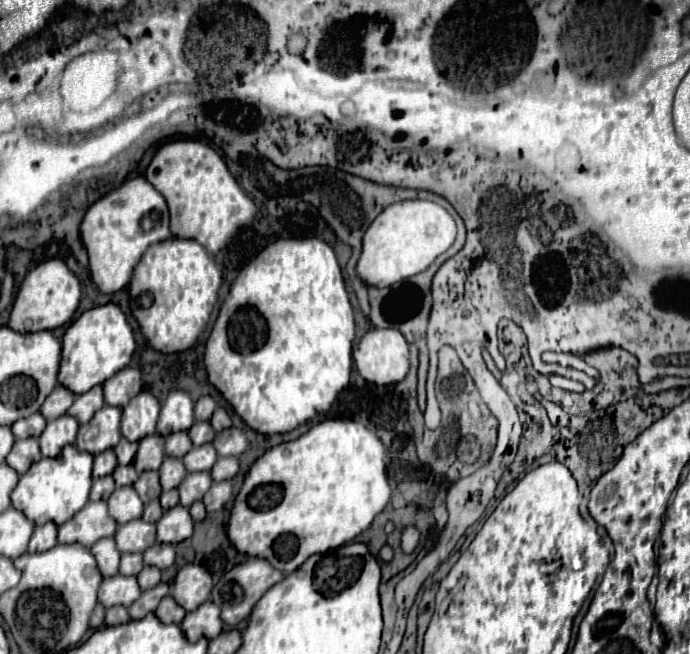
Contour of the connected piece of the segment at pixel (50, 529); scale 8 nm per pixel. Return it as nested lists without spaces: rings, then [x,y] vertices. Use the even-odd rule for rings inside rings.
[[[47,522],[35,528],[29,542],[29,552],[43,552],[53,548],[55,544],[57,544],[57,526],[53,522]]]

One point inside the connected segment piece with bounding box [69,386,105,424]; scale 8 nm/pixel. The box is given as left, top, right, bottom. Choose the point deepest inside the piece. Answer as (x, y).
(85, 405)

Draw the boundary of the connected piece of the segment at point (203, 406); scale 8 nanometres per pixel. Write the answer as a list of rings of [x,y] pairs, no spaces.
[[[201,396],[195,404],[195,418],[197,420],[209,420],[211,414],[215,412],[215,408],[217,408],[217,404],[211,396]]]

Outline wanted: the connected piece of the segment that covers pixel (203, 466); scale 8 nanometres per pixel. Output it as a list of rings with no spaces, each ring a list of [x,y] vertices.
[[[213,444],[207,446],[195,446],[191,452],[183,456],[183,464],[189,472],[199,472],[199,470],[211,470],[211,466],[217,460],[217,452]]]

